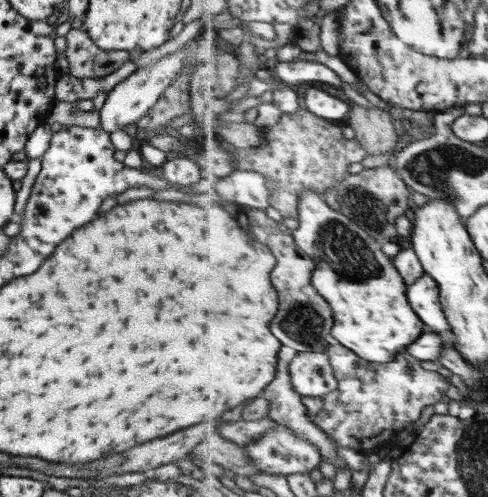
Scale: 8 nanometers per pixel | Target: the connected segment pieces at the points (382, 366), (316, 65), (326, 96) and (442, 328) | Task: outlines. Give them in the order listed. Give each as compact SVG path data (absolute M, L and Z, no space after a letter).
M341 343L329 346L326 353L329 355L339 386L334 392L323 397L324 410L315 416L313 421L331 438L335 438L335 441L343 448L354 449L362 455L381 452L383 447L392 442L395 434L405 432L406 426L419 420L423 408L441 402L445 392L451 386L447 377L421 368L421 364L419 364L421 360L408 351L397 355L396 360L391 363L368 362Z
M303 57L290 62L274 62L271 66L273 76L287 84L322 82L341 89L343 81L329 66L316 61L306 61Z
M311 87L306 90L304 96L306 110L313 112L313 115L328 121L341 123L341 119L350 115L350 108L347 102L336 98L323 90Z
M425 273L411 286L408 286L408 302L413 306L413 311L421 316L421 321L431 327L434 333L450 334L452 324L447 321L447 316L440 302L440 285L431 276Z

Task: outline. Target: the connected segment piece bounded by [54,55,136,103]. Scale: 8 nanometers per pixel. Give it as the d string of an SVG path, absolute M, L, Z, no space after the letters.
M133 55L129 56L129 59L119 66L117 70L101 79L78 79L71 76L71 74L62 74L55 82L55 100L73 103L77 100L91 100L98 95L98 92L109 92L113 86L136 69L133 60Z

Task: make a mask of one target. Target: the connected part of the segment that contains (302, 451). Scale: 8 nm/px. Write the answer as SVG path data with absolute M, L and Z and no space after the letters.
M274 423L265 438L245 445L252 464L263 473L308 473L320 468L322 454L315 444L297 436L287 425Z

